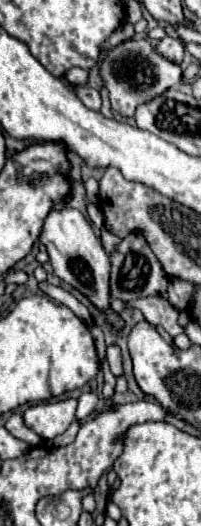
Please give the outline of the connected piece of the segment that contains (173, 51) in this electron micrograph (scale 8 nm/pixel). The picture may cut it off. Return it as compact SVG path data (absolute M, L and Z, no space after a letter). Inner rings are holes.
M164 37L164 39L160 39L156 49L162 51L162 55L166 55L166 59L174 59L176 63L182 63L182 57L184 57L182 41L172 39L172 37Z

